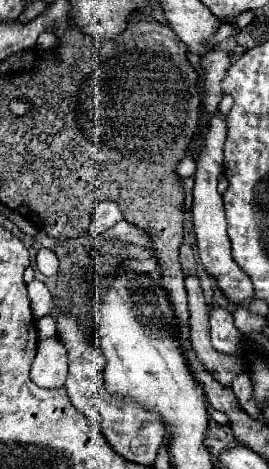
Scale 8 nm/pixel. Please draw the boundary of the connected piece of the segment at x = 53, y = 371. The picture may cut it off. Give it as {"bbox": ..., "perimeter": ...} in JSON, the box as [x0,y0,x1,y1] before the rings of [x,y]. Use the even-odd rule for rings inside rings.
{"bbox":[32,339,68,387],"perimeter":[[[40,339],[32,365],[32,381],[40,387],[62,387],[68,371],[68,353],[60,339]]]}

